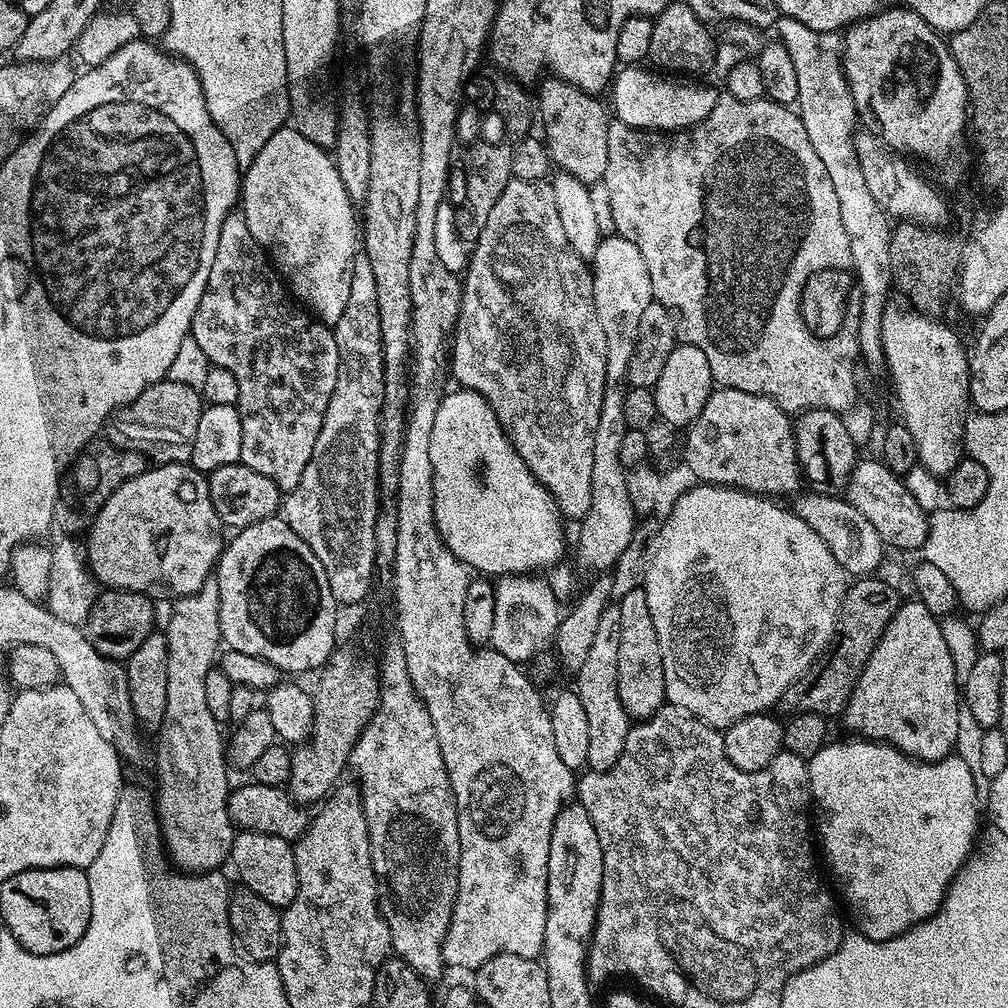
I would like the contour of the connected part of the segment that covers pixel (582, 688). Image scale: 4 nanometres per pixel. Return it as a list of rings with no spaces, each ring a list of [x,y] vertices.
[[[609,606],[602,610],[594,642],[586,653],[579,672],[575,673],[574,691],[582,698],[586,709],[586,727],[590,729],[590,746],[586,750],[587,767],[593,772],[605,772],[618,762],[626,746],[626,734],[630,727],[630,717],[618,698],[618,641],[622,638],[622,610]]]

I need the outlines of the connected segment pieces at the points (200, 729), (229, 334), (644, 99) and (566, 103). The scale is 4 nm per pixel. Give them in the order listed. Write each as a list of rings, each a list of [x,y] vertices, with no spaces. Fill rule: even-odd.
[[[210,578],[194,594],[179,597],[168,620],[168,661],[166,662],[166,712],[158,729],[160,745],[154,748],[156,770],[160,774],[160,793],[154,796],[158,805],[160,833],[166,841],[166,852],[177,869],[188,874],[214,872],[232,854],[234,825],[228,813],[228,772],[230,765],[226,755],[226,736],[220,733],[221,721],[206,710],[206,674],[217,663],[222,648],[220,638],[220,591],[215,579]]]
[[[234,210],[230,214],[226,214],[226,222],[222,222],[222,231],[218,234],[218,250],[214,253],[214,266],[210,266],[210,278],[206,282],[202,302],[198,302],[198,310],[194,310],[190,336],[191,339],[198,342],[198,346],[202,346],[202,352],[206,354],[209,365],[230,370],[230,374],[234,374],[234,378],[238,378],[236,407],[239,408],[242,418],[240,463],[250,466],[250,470],[258,470],[258,474],[266,474],[266,478],[270,478],[270,482],[274,482],[274,486],[278,486],[281,493],[287,494],[294,491],[298,482],[302,482],[302,470],[306,470],[306,462],[310,462],[310,458],[314,454],[314,442],[318,442],[318,434],[322,430],[322,422],[326,418],[326,406],[330,402],[330,394],[334,394],[334,382],[338,382],[338,366],[340,365],[338,342],[335,331],[329,325],[313,318],[303,307],[297,306],[290,299],[285,281],[278,275],[271,259],[266,255],[264,247],[256,241],[254,234],[250,234],[250,226],[246,226],[243,211]]]
[[[624,66],[615,73],[610,85],[612,92],[611,111],[615,119],[622,121],[626,126],[651,130],[656,134],[672,134],[675,128],[691,130],[701,124],[714,110],[718,99],[708,84],[687,84],[687,79],[673,78],[668,74],[661,74],[648,66]]]
[[[544,78],[539,81],[538,124],[544,127],[542,139],[548,148],[548,157],[559,171],[574,174],[578,182],[592,185],[603,181],[606,174],[606,134],[610,112],[599,104],[597,97],[584,92],[565,80]]]

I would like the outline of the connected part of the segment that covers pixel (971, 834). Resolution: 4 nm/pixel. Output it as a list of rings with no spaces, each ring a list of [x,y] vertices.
[[[848,738],[852,740],[840,740],[835,744],[835,742],[829,742],[825,744],[822,750],[818,750],[818,754],[814,754],[812,759],[808,761],[808,773],[810,774],[810,790],[812,791],[812,802],[815,808],[815,811],[818,813],[820,811],[820,828],[818,824],[818,836],[824,839],[824,852],[828,855],[828,864],[832,867],[832,872],[836,875],[836,880],[840,883],[840,892],[839,895],[842,897],[844,895],[844,900],[848,903],[848,908],[850,911],[856,915],[856,920],[860,923],[859,931],[863,935],[868,936],[872,940],[889,940],[895,936],[901,936],[902,933],[910,931],[916,924],[921,924],[923,920],[928,920],[932,917],[940,908],[941,902],[944,900],[944,895],[948,892],[948,887],[951,884],[951,880],[954,879],[957,872],[963,868],[964,863],[968,861],[969,856],[972,855],[974,849],[978,844],[978,833],[981,831],[980,828],[980,810],[982,814],[981,805],[978,803],[978,797],[976,794],[975,788],[975,776],[972,773],[970,766],[962,760],[957,754],[946,757],[945,760],[929,760],[927,762],[922,760],[913,760],[912,757],[905,754],[905,752],[899,752],[897,748],[893,748],[891,744],[882,744],[875,740],[866,740],[863,738]]]

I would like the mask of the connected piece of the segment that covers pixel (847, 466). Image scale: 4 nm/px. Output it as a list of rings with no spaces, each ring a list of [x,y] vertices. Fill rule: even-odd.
[[[807,408],[795,417],[794,431],[796,457],[803,479],[820,490],[831,489],[832,483],[843,485],[858,463],[858,446],[854,438],[850,438],[850,430],[846,430],[843,415],[825,408]]]

